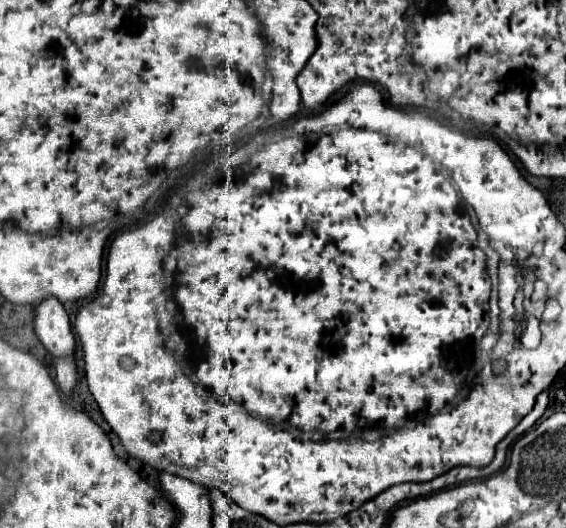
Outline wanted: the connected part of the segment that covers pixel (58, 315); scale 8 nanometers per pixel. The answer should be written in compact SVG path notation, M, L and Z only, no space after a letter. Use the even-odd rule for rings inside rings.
M46 298L46 302L38 302L38 306L34 306L34 330L52 356L74 352L70 320L58 298Z

